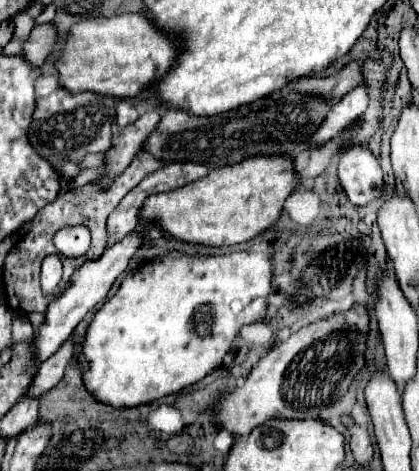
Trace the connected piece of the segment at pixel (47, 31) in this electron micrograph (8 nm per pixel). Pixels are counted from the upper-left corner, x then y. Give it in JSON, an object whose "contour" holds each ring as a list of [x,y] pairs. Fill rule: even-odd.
{"contour":[[[35,25],[23,43],[21,55],[35,67],[43,65],[45,59],[55,51],[55,29],[51,25]]]}

